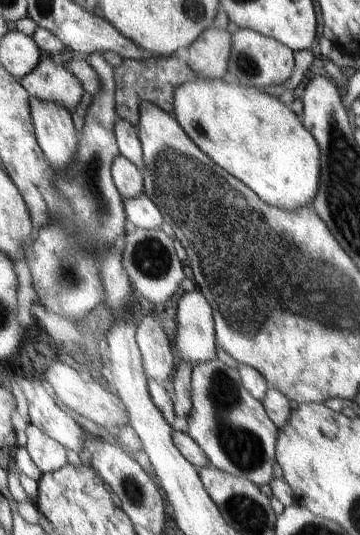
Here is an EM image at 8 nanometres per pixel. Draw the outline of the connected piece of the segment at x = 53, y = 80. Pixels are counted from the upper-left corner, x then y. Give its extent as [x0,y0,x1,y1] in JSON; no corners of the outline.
[19,53,85,111]

